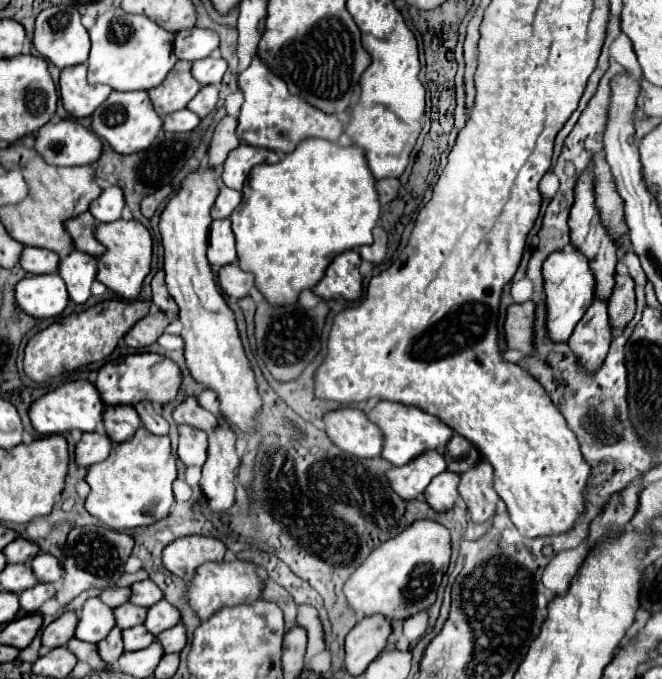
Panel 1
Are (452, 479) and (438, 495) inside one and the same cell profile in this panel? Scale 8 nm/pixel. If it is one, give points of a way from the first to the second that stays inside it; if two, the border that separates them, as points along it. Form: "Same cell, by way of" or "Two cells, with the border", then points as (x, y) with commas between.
Same cell, by way of (447, 488)

